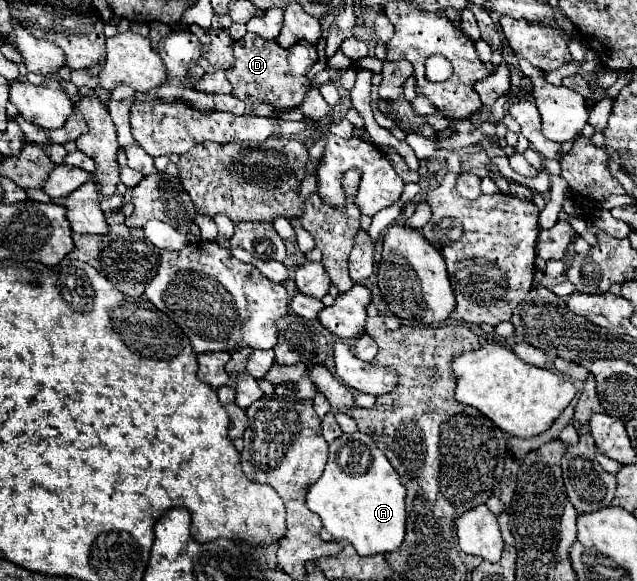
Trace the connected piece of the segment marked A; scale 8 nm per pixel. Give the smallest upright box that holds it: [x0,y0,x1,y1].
[306,432,406,556]

